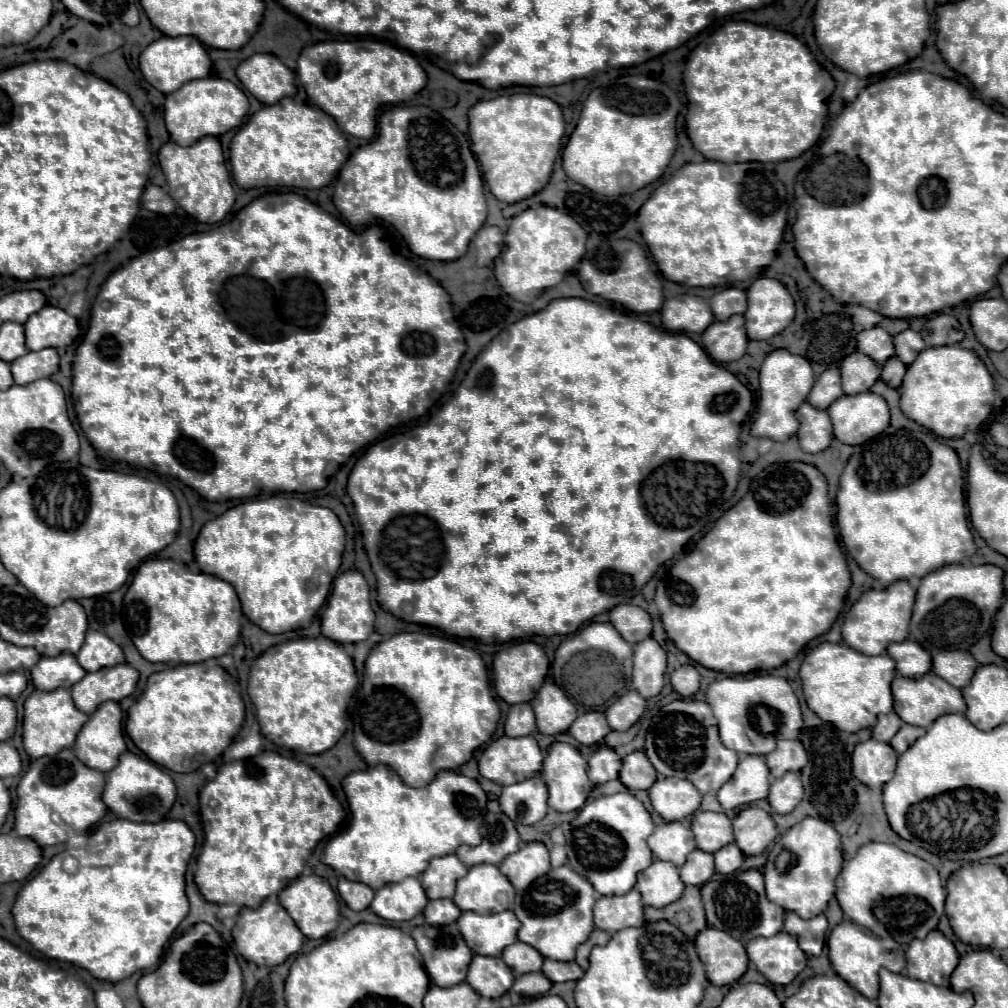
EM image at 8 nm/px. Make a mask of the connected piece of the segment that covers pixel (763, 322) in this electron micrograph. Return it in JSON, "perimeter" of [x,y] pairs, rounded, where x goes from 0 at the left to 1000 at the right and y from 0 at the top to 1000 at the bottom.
{"perimeter":[[[754,275],[742,285],[740,328],[744,336],[766,336],[788,316],[788,297],[772,277]]]}

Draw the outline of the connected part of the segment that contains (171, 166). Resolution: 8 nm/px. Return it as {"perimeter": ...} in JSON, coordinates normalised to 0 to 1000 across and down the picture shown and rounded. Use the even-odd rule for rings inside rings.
{"perimeter":[[[200,136],[192,144],[181,146],[167,140],[157,152],[159,166],[165,174],[169,195],[198,221],[218,221],[232,203],[232,188],[228,182],[228,172],[222,162],[222,152],[214,136]]]}

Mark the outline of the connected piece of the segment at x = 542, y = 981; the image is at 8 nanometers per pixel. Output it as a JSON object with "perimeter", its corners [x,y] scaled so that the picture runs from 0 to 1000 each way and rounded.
{"perimeter":[[[522,965],[520,969],[512,971],[508,983],[512,983],[518,989],[532,989],[532,987],[542,987],[546,979],[548,975],[544,969],[540,969],[540,965]]]}

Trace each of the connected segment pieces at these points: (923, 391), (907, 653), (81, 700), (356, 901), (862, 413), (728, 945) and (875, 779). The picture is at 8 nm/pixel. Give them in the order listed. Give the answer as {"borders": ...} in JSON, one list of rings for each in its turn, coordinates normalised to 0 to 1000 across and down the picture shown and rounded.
{"borders":[[[[946,342],[927,344],[927,346],[917,346],[909,354],[909,358],[901,364],[901,370],[893,384],[893,392],[895,392],[893,406],[897,408],[899,414],[927,428],[931,434],[942,436],[942,434],[954,434],[958,428],[970,426],[982,414],[984,400],[986,400],[986,378],[978,362],[972,358],[968,350],[958,348],[954,344],[946,344]]],[[[905,634],[881,640],[881,650],[889,656],[889,666],[897,672],[915,672],[923,666],[923,648]]],[[[119,658],[95,668],[85,668],[85,672],[77,676],[69,688],[75,701],[81,707],[91,709],[103,695],[119,695],[127,691],[135,684],[137,672],[139,670],[131,660]]],[[[341,870],[335,876],[335,886],[343,894],[343,898],[347,902],[351,902],[351,904],[363,902],[369,896],[369,892],[371,892],[371,884],[365,878],[353,876],[353,874],[345,874]]],[[[865,388],[835,392],[821,404],[821,412],[827,422],[827,434],[839,441],[853,441],[883,422],[877,394]]],[[[700,920],[692,926],[688,936],[706,977],[724,977],[738,967],[742,959],[742,947],[738,938],[726,928],[708,920]]],[[[861,733],[857,737],[851,737],[845,747],[845,767],[863,783],[873,785],[877,777],[887,771],[889,755],[891,749],[885,739]]]]}

